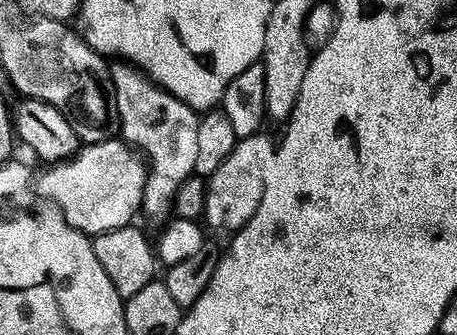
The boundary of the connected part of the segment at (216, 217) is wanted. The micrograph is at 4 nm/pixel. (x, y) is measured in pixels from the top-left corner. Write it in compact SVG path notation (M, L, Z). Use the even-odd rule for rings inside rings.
M262 131L253 133L250 137L238 139L234 143L232 151L207 177L207 184L204 189L203 221L209 229L211 227L236 231L247 224L251 215L255 215L255 211L263 199L267 167L271 163L275 148L274 138L269 138L267 133Z

